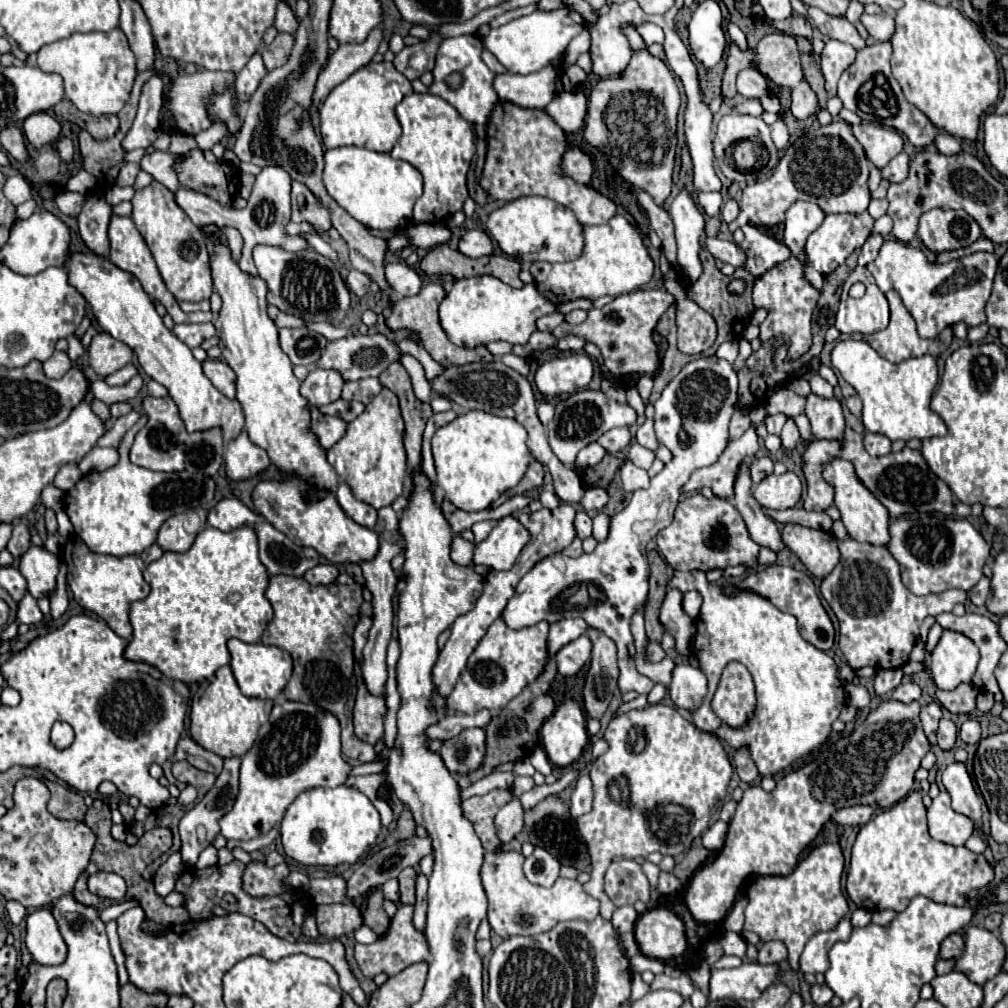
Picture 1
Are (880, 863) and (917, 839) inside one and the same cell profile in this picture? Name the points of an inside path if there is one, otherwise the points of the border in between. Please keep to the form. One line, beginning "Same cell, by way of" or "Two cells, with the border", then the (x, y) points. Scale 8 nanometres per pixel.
Same cell, by way of (888, 853)

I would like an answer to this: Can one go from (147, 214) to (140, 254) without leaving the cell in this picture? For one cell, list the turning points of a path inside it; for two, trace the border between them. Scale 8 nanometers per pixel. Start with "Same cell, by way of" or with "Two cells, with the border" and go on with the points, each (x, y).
Two cells, with the border (131, 216), (138, 231), (142, 234), (146, 245), (148, 245), (152, 257), (154, 257), (158, 271), (168, 291), (174, 295), (178, 305)

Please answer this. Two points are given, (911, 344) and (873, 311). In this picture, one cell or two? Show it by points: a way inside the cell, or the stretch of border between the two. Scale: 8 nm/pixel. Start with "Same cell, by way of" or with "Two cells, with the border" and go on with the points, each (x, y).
Two cells, with the border (841, 334), (861, 333), (867, 335), (885, 329), (889, 324), (890, 318), (889, 303), (885, 294)

